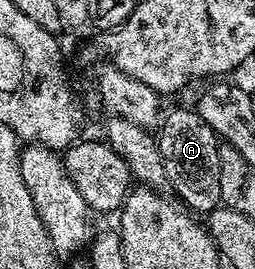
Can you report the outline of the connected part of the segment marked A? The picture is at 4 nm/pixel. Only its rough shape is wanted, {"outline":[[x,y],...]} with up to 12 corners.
{"outline":[[196,109],[158,127],[171,194],[221,206],[217,133]]}

